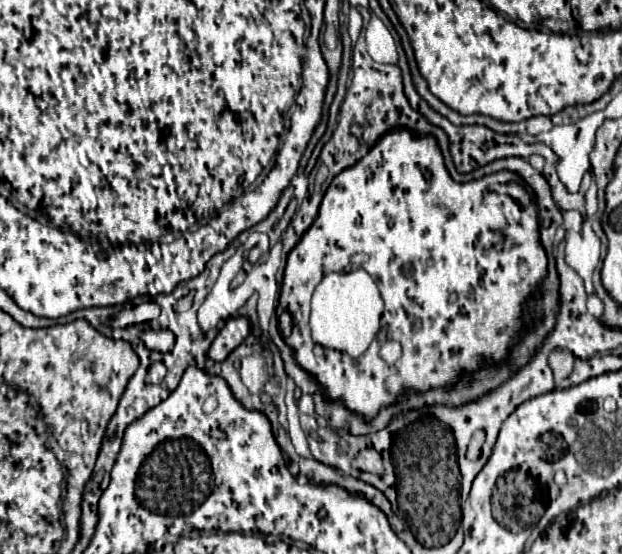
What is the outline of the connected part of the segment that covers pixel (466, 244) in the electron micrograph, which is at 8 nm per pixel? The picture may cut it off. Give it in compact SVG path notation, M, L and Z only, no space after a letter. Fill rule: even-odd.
M407 128L387 132L361 162L335 176L321 202L315 226L307 230L303 242L299 242L287 258L281 286L279 306L285 306L295 322L287 342L295 346L299 366L303 366L303 370L311 370L311 374L319 374L319 382L327 386L327 394L331 394L331 398L343 398L351 410L363 414L363 418L373 418L383 406L395 402L407 390L451 388L451 384L459 380L459 372L463 368L477 370L485 360L501 362L507 358L509 346L515 344L521 334L523 302L547 276L547 256L539 246L535 204L517 206L509 196L491 190L493 184L517 180L517 174L497 172L479 180L457 184L445 170L435 138L417 138ZM357 252L369 252L373 274L379 272L381 290L387 292L383 294L385 302L397 306L405 302L405 322L395 318L403 316L403 308L399 308L401 314L393 312L385 318L387 322L395 322L395 340L403 348L401 358L393 364L379 358L382 344L377 339L358 358L321 348L311 340L309 312L315 288L325 274L347 272L351 268L349 256Z

